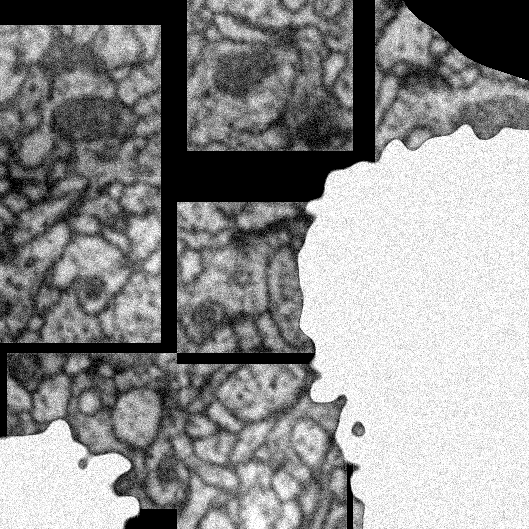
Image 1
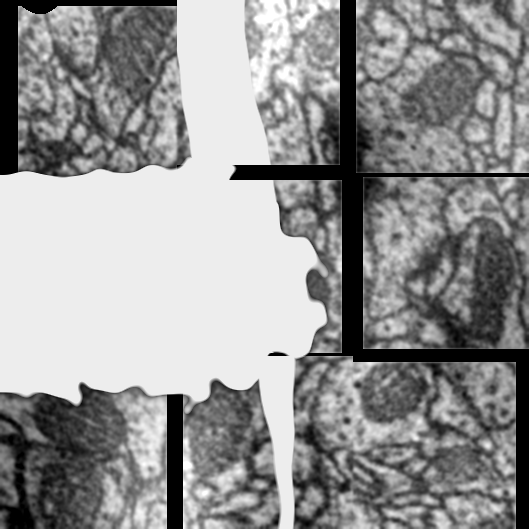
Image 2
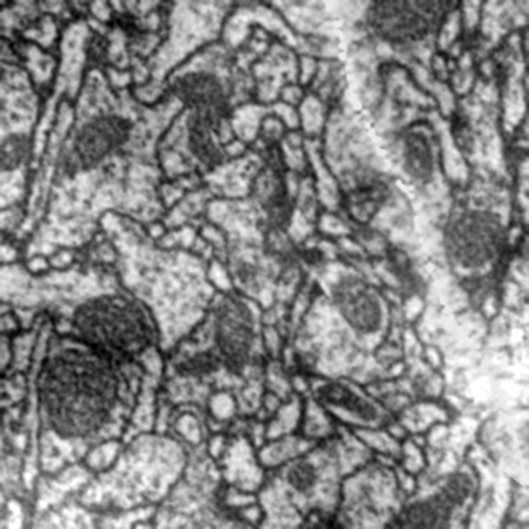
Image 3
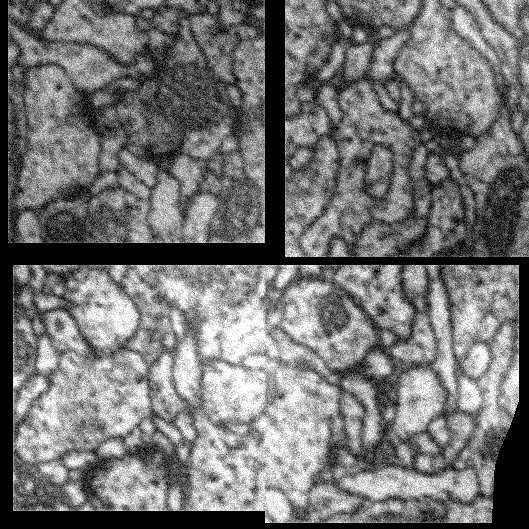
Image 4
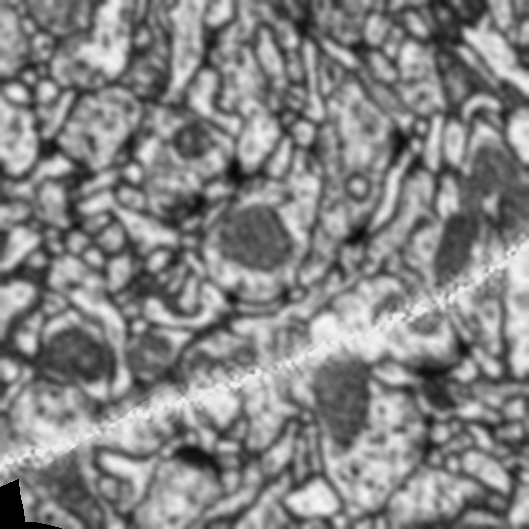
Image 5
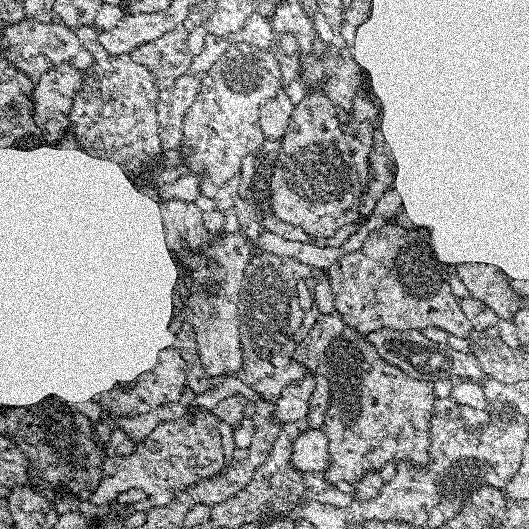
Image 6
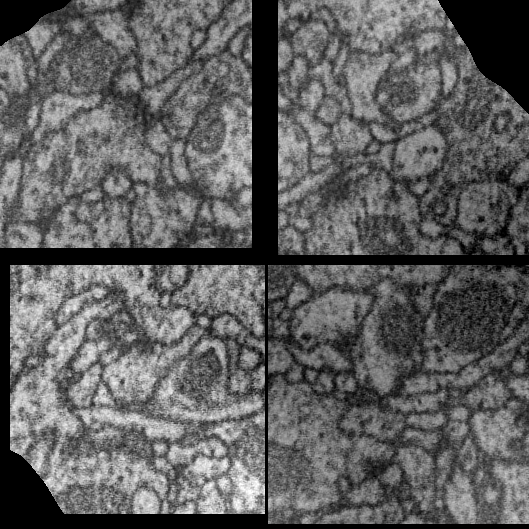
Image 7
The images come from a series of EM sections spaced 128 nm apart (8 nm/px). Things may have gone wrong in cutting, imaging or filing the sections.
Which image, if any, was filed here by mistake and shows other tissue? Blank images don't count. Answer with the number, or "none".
none

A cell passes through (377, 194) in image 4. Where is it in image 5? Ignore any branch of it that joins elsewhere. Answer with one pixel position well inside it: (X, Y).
(358, 186)

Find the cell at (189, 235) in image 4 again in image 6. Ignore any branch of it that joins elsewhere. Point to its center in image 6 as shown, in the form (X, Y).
(294, 403)

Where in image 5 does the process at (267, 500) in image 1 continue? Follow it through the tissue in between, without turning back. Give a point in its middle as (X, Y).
(481, 467)

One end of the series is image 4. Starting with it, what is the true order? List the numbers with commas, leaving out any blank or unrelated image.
4, 5, 6, 2, 3, 7, 1

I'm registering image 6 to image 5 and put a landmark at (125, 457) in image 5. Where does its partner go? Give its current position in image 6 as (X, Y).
(127, 421)

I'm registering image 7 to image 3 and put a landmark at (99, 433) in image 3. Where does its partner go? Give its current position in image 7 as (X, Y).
(489, 274)

